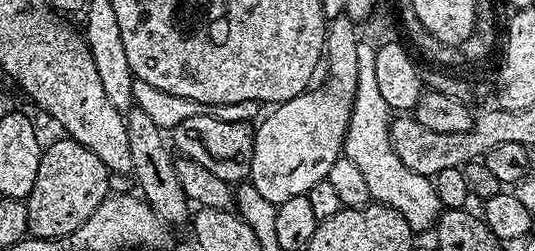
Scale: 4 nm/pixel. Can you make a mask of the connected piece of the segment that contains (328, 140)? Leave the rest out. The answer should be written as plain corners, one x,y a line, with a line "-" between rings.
326,32
324,62
328,71
328,80
324,86
310,88
298,98
288,99
286,103
277,105
271,111
273,112
271,116
265,115
259,121
260,126
255,127
251,174
248,180
262,198
266,198
274,205
288,201
292,197
307,195
318,182
327,179
330,168
342,154
349,114
352,112
352,98
357,88
358,60
352,60
352,76
344,80
344,68
336,68
336,64
340,64
340,52
332,52
332,35

